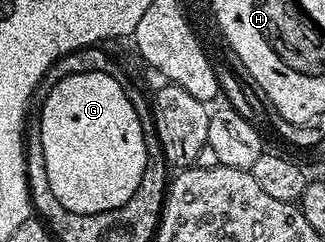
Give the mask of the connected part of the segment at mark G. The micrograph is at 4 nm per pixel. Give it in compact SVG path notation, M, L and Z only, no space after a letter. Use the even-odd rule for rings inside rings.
M84 72L83 74L71 74L45 93L44 100L40 101L39 119L41 121L41 141L43 142L43 162L47 166L47 182L51 182L51 194L59 198L59 203L67 210L71 210L80 216L94 216L107 210L115 210L123 206L139 190L139 182L143 178L143 170L147 166L147 142L143 142L143 126L139 126L139 114L135 114L135 106L131 106L128 87L116 76L106 72Z

